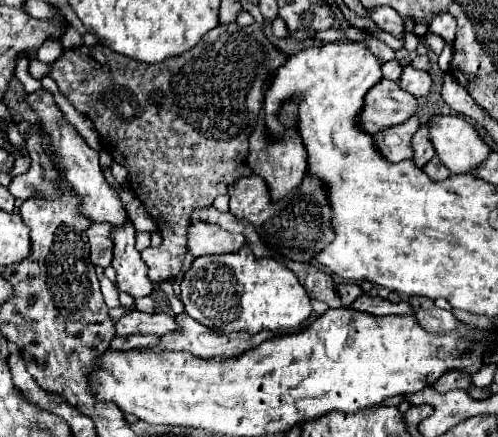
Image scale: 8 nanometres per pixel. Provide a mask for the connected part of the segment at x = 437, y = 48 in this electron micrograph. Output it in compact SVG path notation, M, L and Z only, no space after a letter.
M427 33L427 35L423 37L423 41L425 41L425 45L427 45L435 55L439 55L439 53L443 51L443 47L445 47L445 41L441 41L441 37L437 37L437 35L433 35L433 33Z

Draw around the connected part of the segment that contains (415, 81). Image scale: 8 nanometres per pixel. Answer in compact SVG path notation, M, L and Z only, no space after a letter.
M407 63L407 65L403 65L403 73L401 73L401 79L399 79L399 85L407 93L411 93L415 97L421 97L421 95L429 93L429 89L431 89L431 77L429 77L427 71L413 69Z

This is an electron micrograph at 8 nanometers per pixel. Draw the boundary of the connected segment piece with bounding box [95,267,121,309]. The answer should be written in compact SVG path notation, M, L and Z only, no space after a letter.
M95 267L95 271L97 271L97 279L99 279L99 283L101 283L101 293L103 293L103 297L105 297L107 307L109 307L109 309L119 307L119 305L121 305L121 303L119 303L119 291L117 291L115 283L111 283L111 281L105 277L103 267Z

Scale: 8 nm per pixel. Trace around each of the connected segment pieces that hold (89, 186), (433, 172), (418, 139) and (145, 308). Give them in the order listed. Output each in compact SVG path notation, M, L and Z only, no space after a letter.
M45 89L35 91L27 97L29 105L37 111L39 119L43 121L43 131L51 137L51 145L57 153L57 159L61 163L61 171L65 173L67 181L73 185L73 189L77 191L77 195L81 197L81 211L91 219L91 221L107 221L113 227L121 227L129 221L127 209L121 203L119 193L105 181L101 167L99 167L99 155L95 149L91 149L85 139L75 131L75 127L71 123L67 123L67 119L63 117L61 109L55 105L53 95Z
M433 157L433 159L423 167L423 171L429 175L431 181L443 181L445 177L451 175L449 169L439 161L439 157Z
M419 127L417 133L413 135L413 141L411 141L411 147L413 147L413 161L417 167L423 167L433 155L435 155L435 149L429 141L429 135L427 135L427 127Z
M147 295L147 297L141 297L141 299L135 299L135 309L137 309L137 311L143 311L143 313L153 313L153 311L157 311L155 297L153 297L153 295Z

